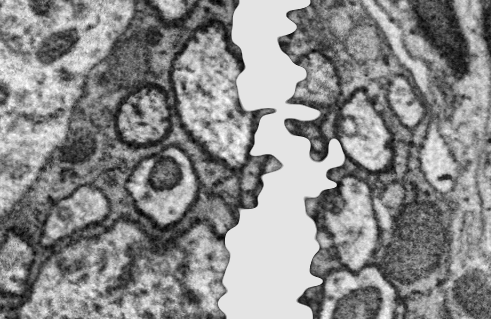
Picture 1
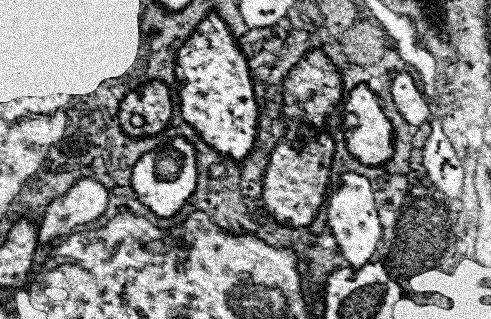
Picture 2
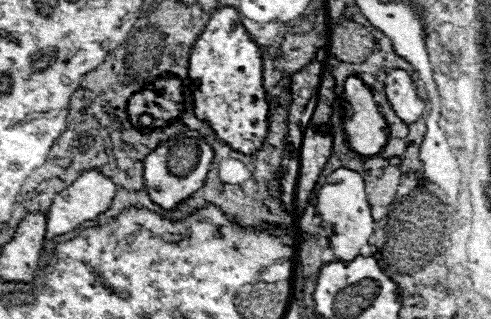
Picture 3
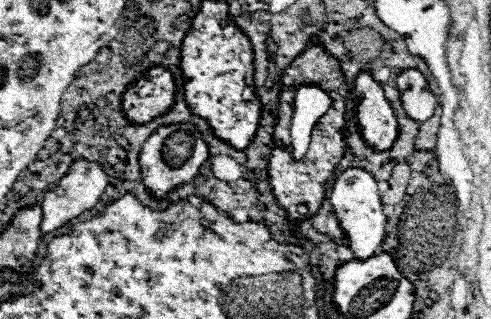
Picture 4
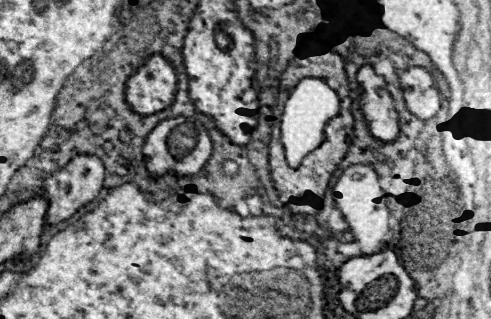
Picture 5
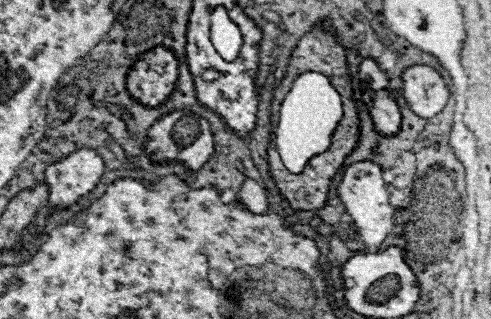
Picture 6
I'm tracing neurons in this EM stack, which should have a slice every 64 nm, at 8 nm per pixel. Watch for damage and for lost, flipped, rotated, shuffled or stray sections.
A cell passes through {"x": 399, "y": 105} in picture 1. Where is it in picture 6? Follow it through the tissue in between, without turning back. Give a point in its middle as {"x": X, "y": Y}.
{"x": 426, "y": 92}

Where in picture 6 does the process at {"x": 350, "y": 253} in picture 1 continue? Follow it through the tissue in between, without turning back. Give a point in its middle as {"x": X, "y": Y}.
{"x": 364, "y": 192}

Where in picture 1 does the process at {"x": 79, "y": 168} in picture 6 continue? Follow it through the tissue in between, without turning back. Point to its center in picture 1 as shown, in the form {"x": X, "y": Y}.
{"x": 88, "y": 206}

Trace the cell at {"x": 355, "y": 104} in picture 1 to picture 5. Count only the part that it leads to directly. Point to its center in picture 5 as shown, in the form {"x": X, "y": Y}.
{"x": 383, "y": 120}

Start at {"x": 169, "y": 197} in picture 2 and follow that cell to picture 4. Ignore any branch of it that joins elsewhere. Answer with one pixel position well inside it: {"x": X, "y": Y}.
{"x": 157, "y": 176}

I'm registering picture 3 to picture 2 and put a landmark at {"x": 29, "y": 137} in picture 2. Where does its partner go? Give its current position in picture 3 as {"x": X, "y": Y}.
{"x": 33, "y": 138}

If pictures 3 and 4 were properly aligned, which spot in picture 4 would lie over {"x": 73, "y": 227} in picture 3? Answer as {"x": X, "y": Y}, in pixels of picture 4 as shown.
{"x": 66, "y": 226}

